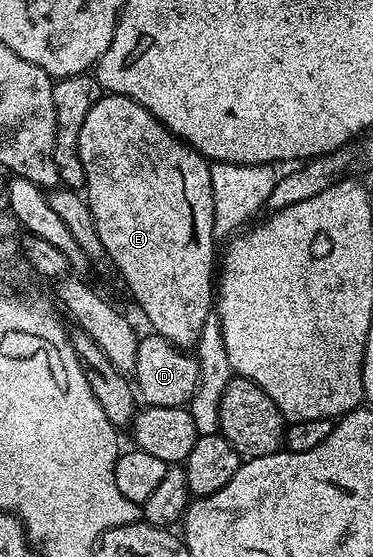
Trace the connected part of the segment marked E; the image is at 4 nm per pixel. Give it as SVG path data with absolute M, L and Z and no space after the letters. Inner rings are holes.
M118 93L103 95L91 107L87 119L83 119L83 127L79 127L79 143L77 144L79 159L83 159L83 171L85 172L84 196L87 198L89 210L95 219L95 231L99 231L99 239L103 242L108 264L117 268L119 276L125 280L131 296L137 300L143 316L149 320L148 328L157 333L163 339L167 339L172 345L193 347L201 337L205 324L211 321L211 314L215 309L215 257L213 261L213 196L211 195L211 175L209 174L210 162L201 154L196 153L191 146L186 145L180 137L170 131L161 121L151 115L139 103L135 103L130 97L120 97Z

